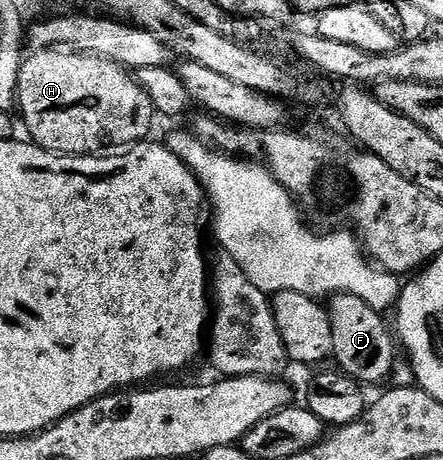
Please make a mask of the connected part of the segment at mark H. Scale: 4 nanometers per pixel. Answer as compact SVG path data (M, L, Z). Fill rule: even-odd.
M53 49L50 51L36 51L29 54L24 62L20 64L18 73L18 89L16 90L16 102L18 104L19 118L22 120L22 127L28 130L27 138L43 151L52 151L56 155L99 155L111 152L113 149L127 149L141 141L147 140L152 131L152 118L157 118L158 112L146 93L146 89L138 82L135 74L127 67L120 67L119 64L109 59L103 59L97 55L86 55L73 53L67 49Z

